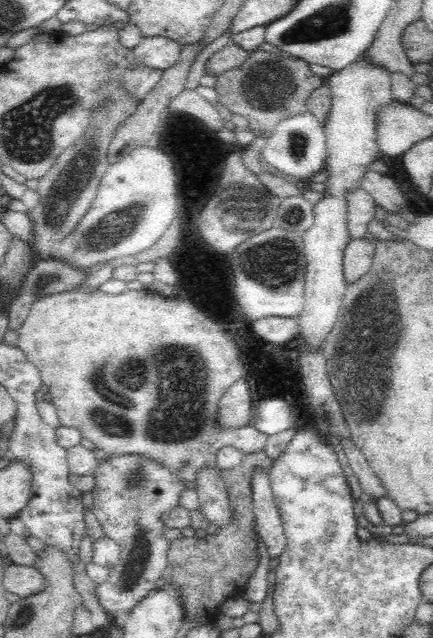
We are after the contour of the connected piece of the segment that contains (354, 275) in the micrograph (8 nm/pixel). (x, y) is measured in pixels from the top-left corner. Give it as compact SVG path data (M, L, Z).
M363 239L350 241L346 245L343 257L343 274L349 286L371 269L375 251L376 245L367 244Z

